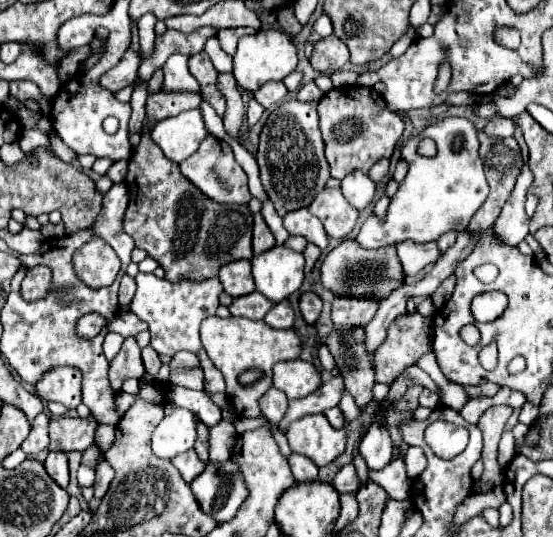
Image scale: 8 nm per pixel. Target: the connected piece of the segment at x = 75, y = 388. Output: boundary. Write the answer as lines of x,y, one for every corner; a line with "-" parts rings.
55,367
35,385
37,395
45,401
59,401
69,409
81,403
81,379
75,367

